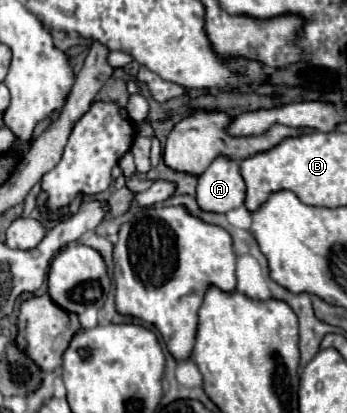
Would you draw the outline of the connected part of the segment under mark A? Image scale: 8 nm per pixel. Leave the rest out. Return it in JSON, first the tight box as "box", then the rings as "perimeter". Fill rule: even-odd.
{"box":[197,155,245,211],"perimeter":[[[219,155],[203,175],[199,175],[197,201],[205,211],[231,211],[245,201],[245,181],[239,173],[239,161]]]}

